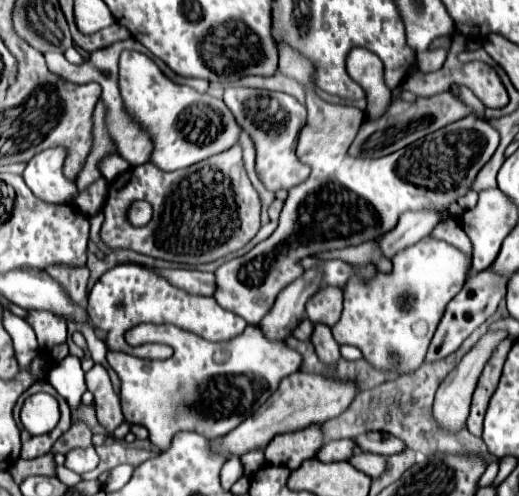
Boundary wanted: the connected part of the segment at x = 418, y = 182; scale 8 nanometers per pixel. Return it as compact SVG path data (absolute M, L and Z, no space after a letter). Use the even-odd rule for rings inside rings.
M280 33L276 39L280 73L290 79L302 75L300 81L306 89L308 123L300 133L296 153L312 171L304 183L288 191L278 229L246 255L230 259L218 267L218 289L214 299L226 311L240 315L248 325L258 325L274 305L278 293L302 277L304 269L300 259L332 249L354 247L364 241L378 241L392 231L398 217L406 211L434 209L446 215L450 203L470 191L472 181L490 161L500 141L498 131L488 121L468 115L388 157L354 159L348 155L348 147L356 137L364 113L356 107L322 101L316 95L310 77L314 75L314 65L300 51L294 51L294 47L282 41ZM360 201L364 203L364 209L360 207Z

